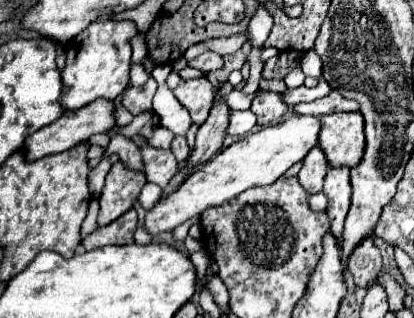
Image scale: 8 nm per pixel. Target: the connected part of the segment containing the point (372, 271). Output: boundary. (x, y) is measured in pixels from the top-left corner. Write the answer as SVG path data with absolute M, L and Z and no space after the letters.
M365 239L361 245L357 245L353 257L349 257L347 267L353 273L357 287L369 287L379 277L381 255L371 239Z

